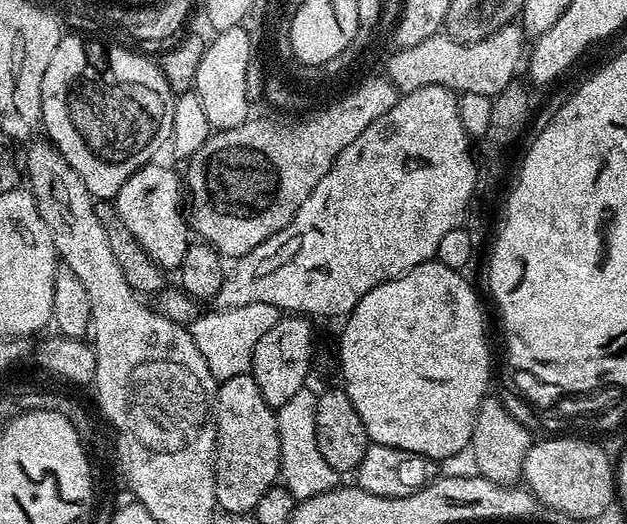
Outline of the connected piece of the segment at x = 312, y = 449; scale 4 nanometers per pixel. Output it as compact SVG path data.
M311 387L299 389L282 407L276 410L278 423L278 443L280 444L279 480L297 502L319 493L325 493L341 484L341 474L326 463L322 451L318 451L318 431L314 431L314 411L316 410L317 390Z

